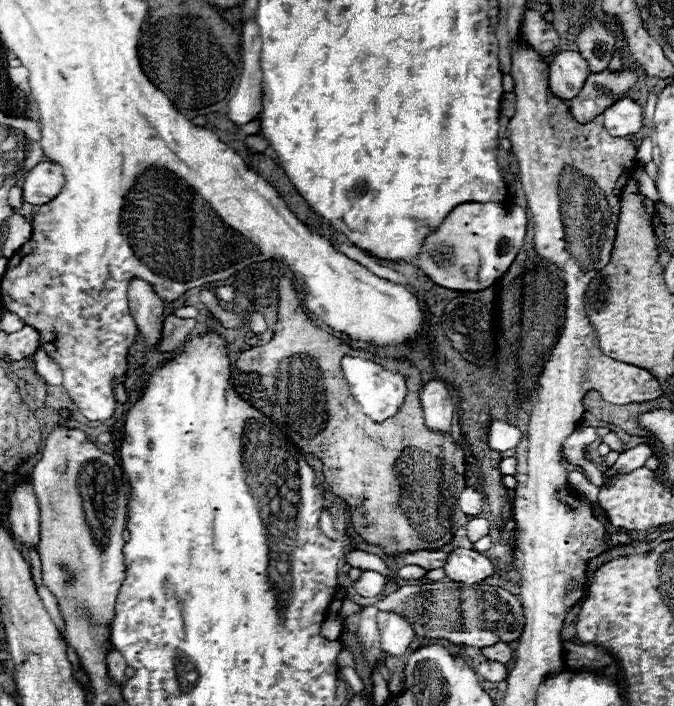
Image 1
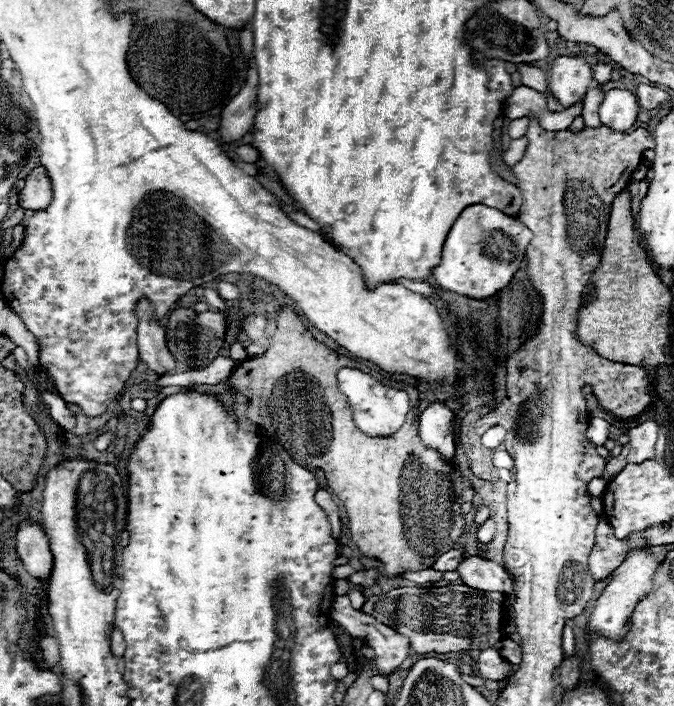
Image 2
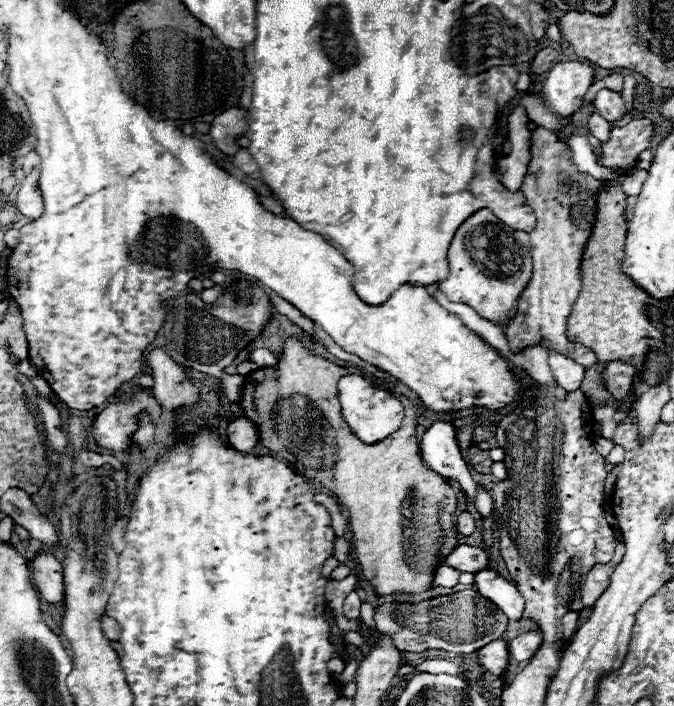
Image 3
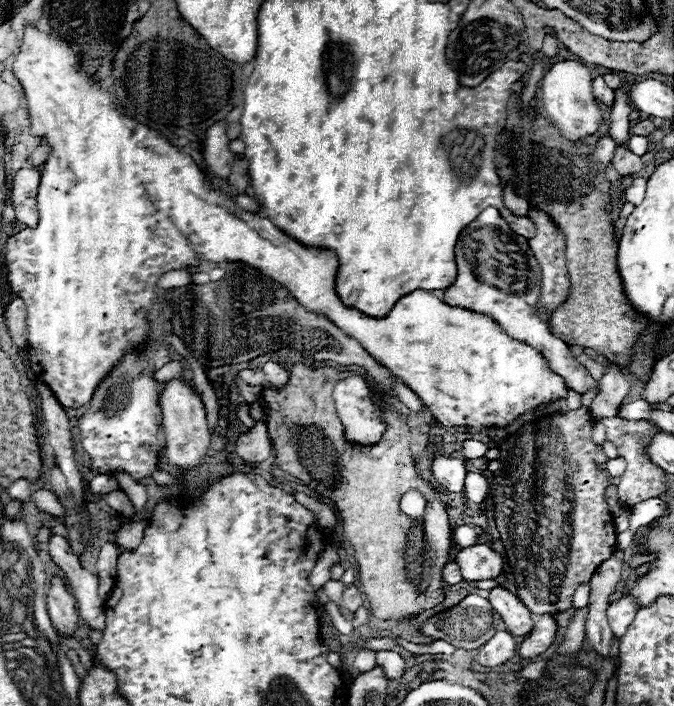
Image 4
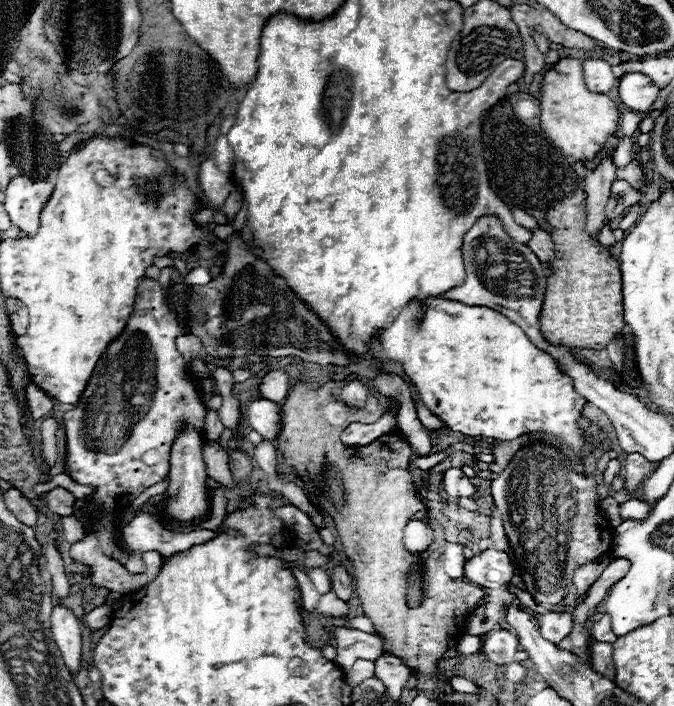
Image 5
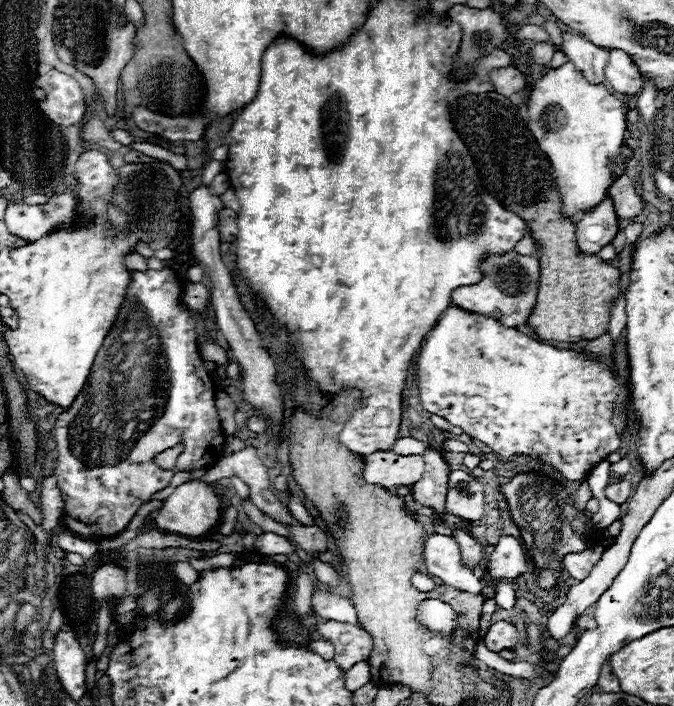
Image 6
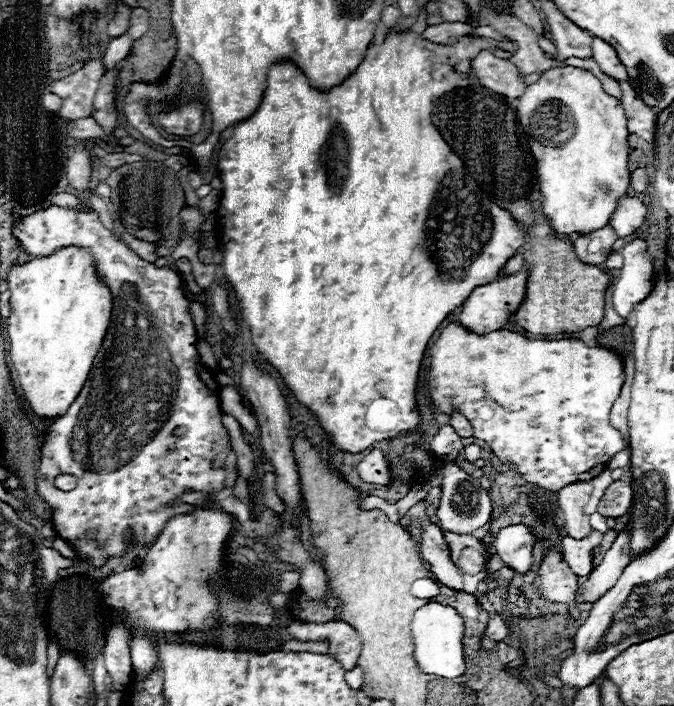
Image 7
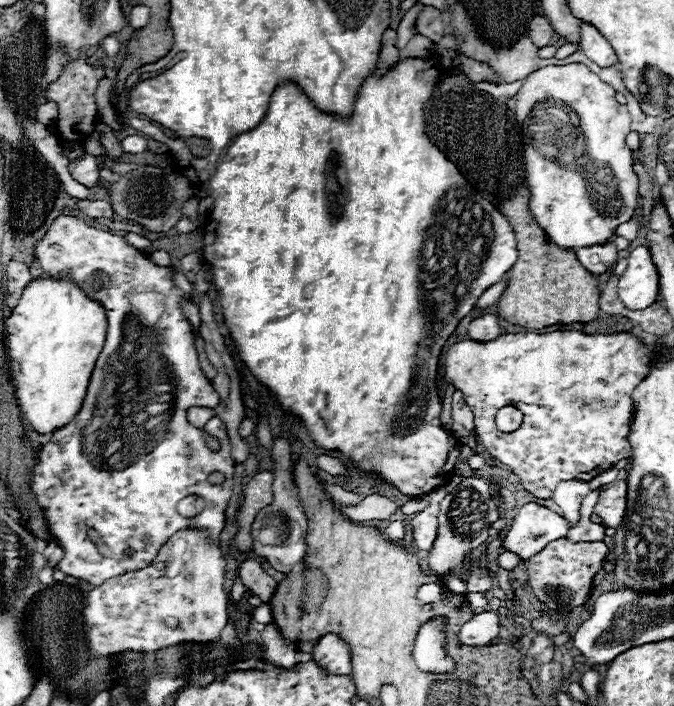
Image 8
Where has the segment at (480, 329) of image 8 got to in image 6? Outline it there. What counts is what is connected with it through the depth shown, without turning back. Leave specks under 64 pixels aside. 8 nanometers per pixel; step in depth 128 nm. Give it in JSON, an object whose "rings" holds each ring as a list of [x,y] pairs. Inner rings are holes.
{"rings":[[[506,252],[500,256],[490,256],[486,262],[482,262],[484,278],[482,282],[474,286],[462,286],[456,288],[452,294],[452,304],[474,314],[492,316],[500,324],[514,328],[524,326],[534,304],[536,304],[536,292],[538,292],[538,278],[540,278],[540,264],[534,256],[518,256],[516,252]],[[500,284],[512,284],[508,288],[500,288]]]}

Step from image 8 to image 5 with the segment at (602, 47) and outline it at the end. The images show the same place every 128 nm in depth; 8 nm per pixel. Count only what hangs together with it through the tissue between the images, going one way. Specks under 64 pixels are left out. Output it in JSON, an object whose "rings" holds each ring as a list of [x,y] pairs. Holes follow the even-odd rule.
{"rings":[[[624,72],[616,84],[616,96],[632,110],[646,112],[658,96],[652,80],[640,72]]]}

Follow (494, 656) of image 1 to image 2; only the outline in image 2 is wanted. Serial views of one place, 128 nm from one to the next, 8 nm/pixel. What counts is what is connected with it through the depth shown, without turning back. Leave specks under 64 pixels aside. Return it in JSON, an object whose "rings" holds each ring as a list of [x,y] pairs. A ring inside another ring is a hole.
{"rings":[[[502,640],[500,644],[498,644],[498,648],[500,648],[500,654],[510,662],[510,664],[520,664],[520,660],[522,660],[522,646],[518,644],[518,642],[514,642],[514,640]]]}

